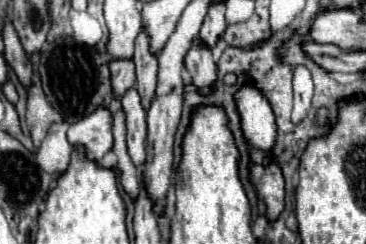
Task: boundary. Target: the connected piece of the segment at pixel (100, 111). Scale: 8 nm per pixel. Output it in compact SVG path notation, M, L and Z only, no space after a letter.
M100 105L88 117L72 123L72 127L68 129L68 139L74 141L72 143L74 147L84 145L92 159L102 159L114 147L112 121L114 121L112 111Z

